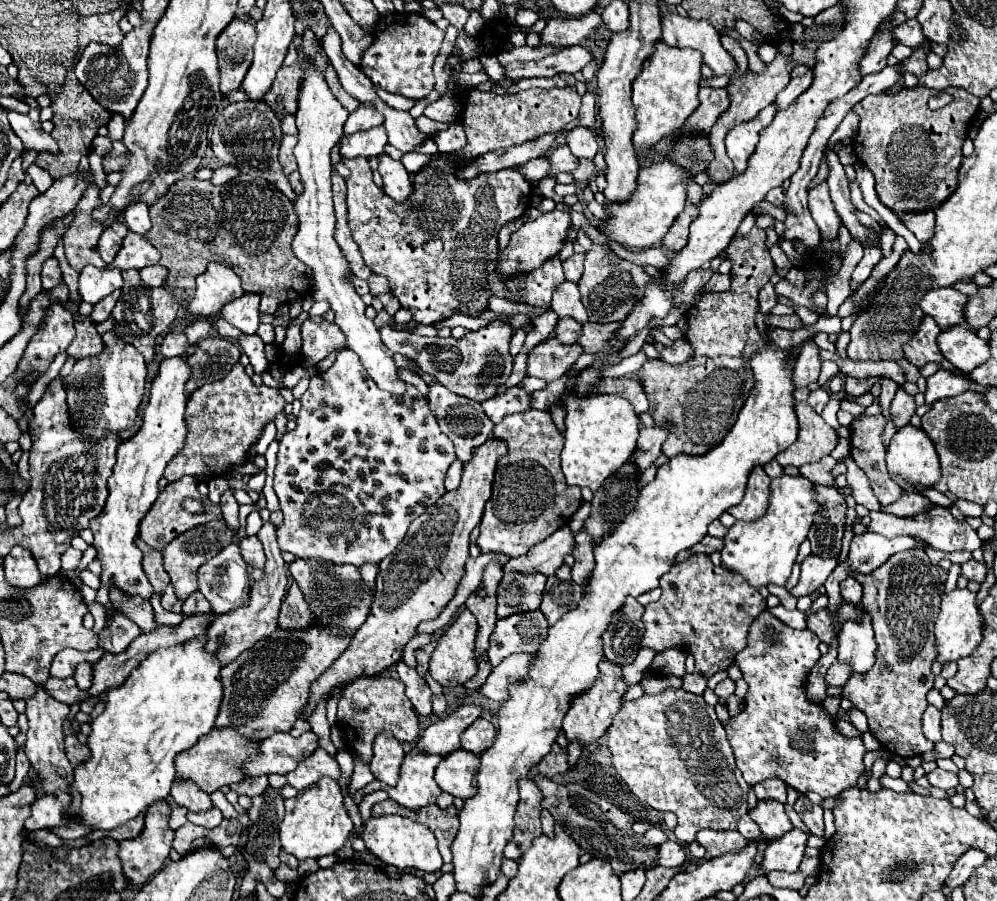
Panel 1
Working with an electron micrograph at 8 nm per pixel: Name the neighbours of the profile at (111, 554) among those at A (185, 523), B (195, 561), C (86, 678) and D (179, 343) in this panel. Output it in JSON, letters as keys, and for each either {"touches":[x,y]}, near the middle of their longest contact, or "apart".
{"A":{"touches":[146,512]},"B":"apart","C":"apart","D":{"touches":[176,356]}}

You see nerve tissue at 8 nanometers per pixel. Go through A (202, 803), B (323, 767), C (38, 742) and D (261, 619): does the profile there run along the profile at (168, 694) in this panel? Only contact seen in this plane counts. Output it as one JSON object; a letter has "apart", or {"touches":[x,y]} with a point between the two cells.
{"A":{"touches":[171,785]},"B":"apart","C":{"touches":[63,788]},"D":{"touches":[210,652]}}

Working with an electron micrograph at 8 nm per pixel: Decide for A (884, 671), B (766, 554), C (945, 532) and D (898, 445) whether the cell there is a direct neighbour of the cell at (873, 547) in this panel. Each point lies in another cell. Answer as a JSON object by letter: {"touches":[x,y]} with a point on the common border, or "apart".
{"A":{"touches":[875,569]},"B":"apart","C":{"touches":[890,537]},"D":"apart"}

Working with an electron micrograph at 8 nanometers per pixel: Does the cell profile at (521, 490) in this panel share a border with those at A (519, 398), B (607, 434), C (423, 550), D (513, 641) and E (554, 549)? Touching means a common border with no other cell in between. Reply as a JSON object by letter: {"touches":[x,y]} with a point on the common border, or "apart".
{"A":{"touches":[512,414]},"B":{"touches":[560,466]},"C":{"touches":[495,473]},"D":"apart","E":{"touches":[540,541]}}

